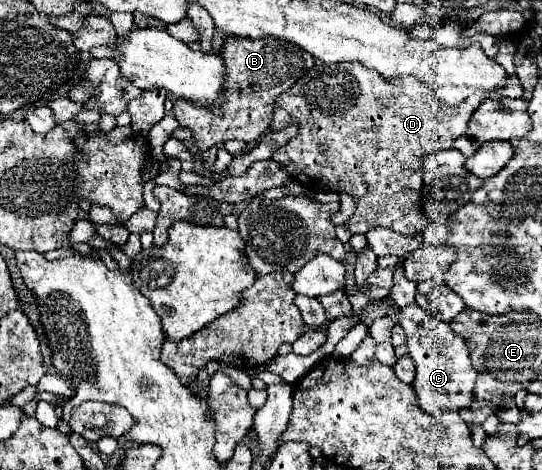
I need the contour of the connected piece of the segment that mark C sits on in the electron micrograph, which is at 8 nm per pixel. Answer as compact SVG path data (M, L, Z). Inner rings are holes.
M380 299L378 303L382 303L384 315L390 317L396 325L400 325L406 333L408 355L412 357L414 367L416 367L416 379L412 387L416 391L416 401L420 409L424 409L432 417L438 417L442 413L468 411L470 401L474 399L472 391L476 385L478 371L472 365L470 349L466 341L460 335L456 335L448 323L436 321L432 315L422 311L418 305L400 309L390 299ZM416 359L420 359L418 365L416 365Z

